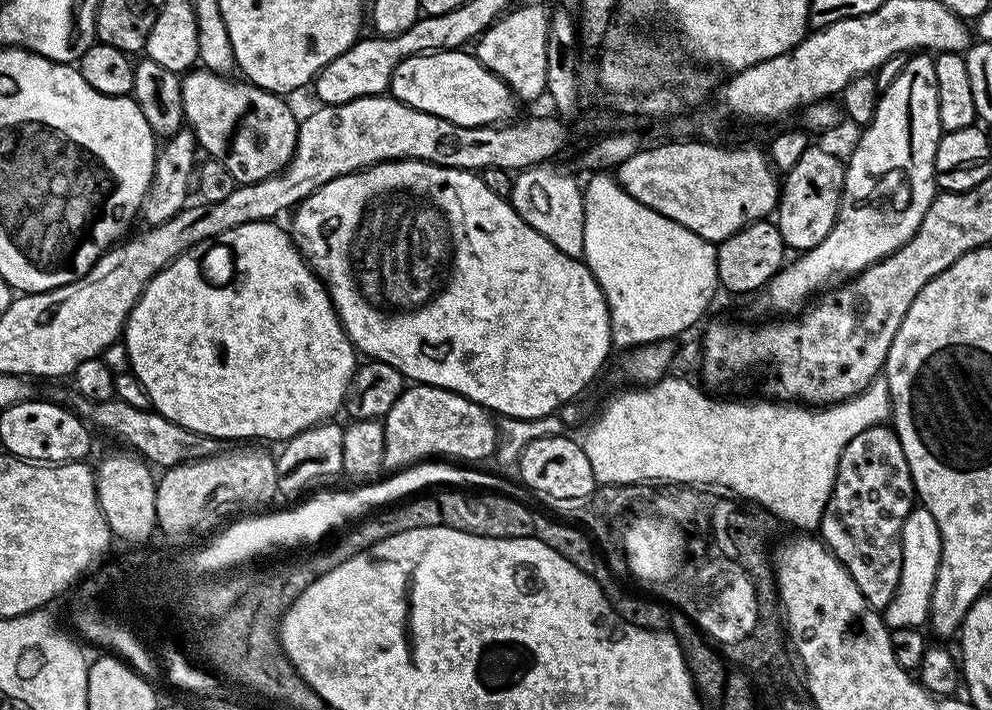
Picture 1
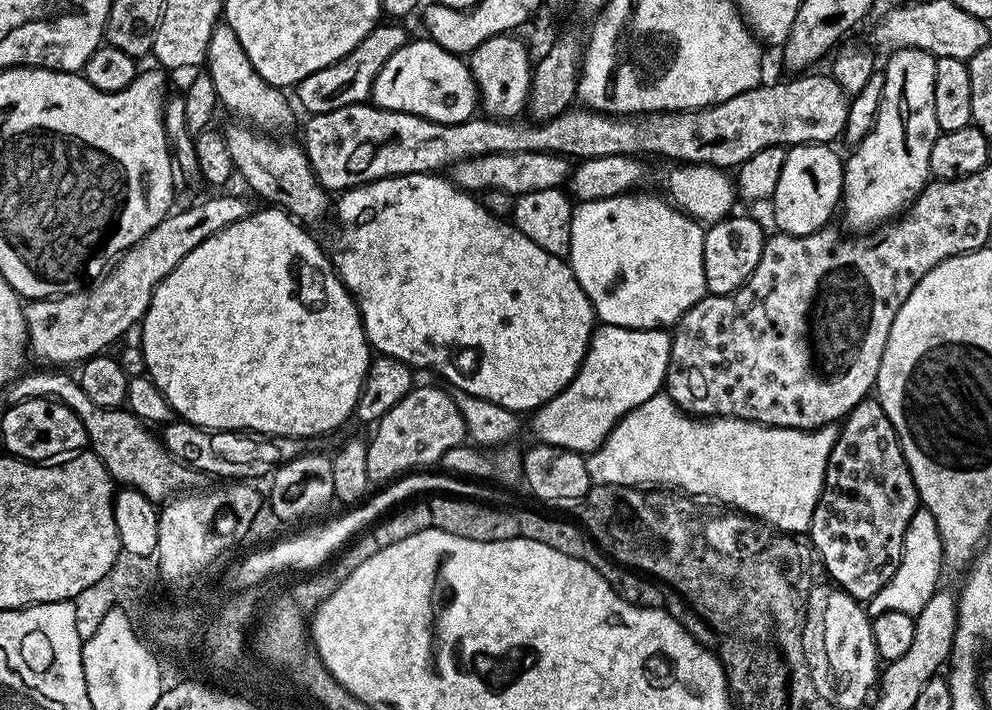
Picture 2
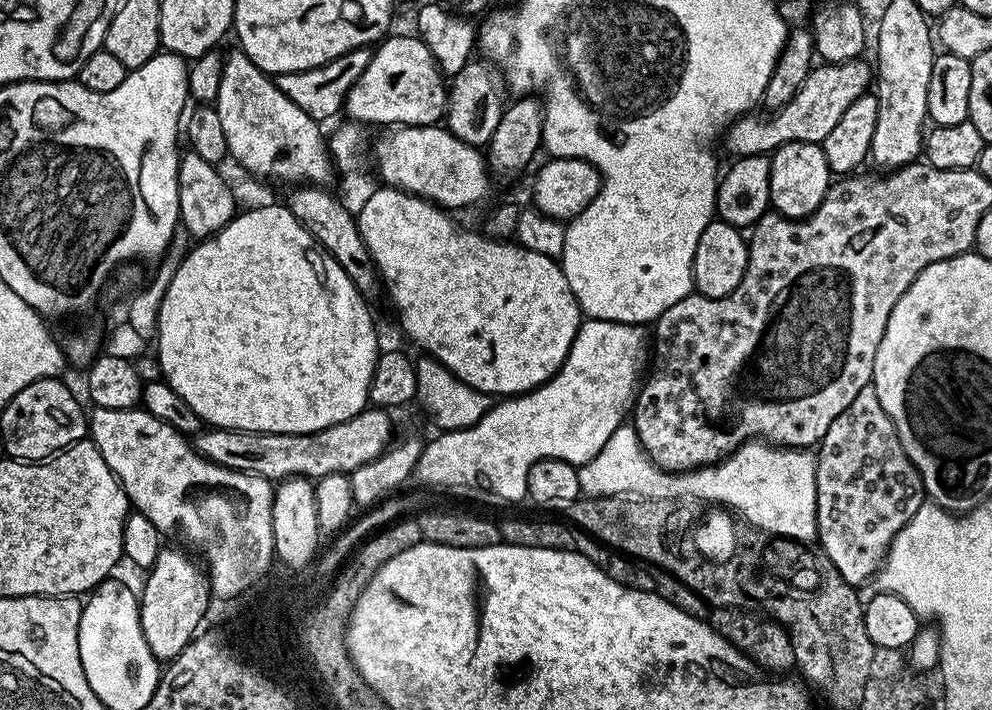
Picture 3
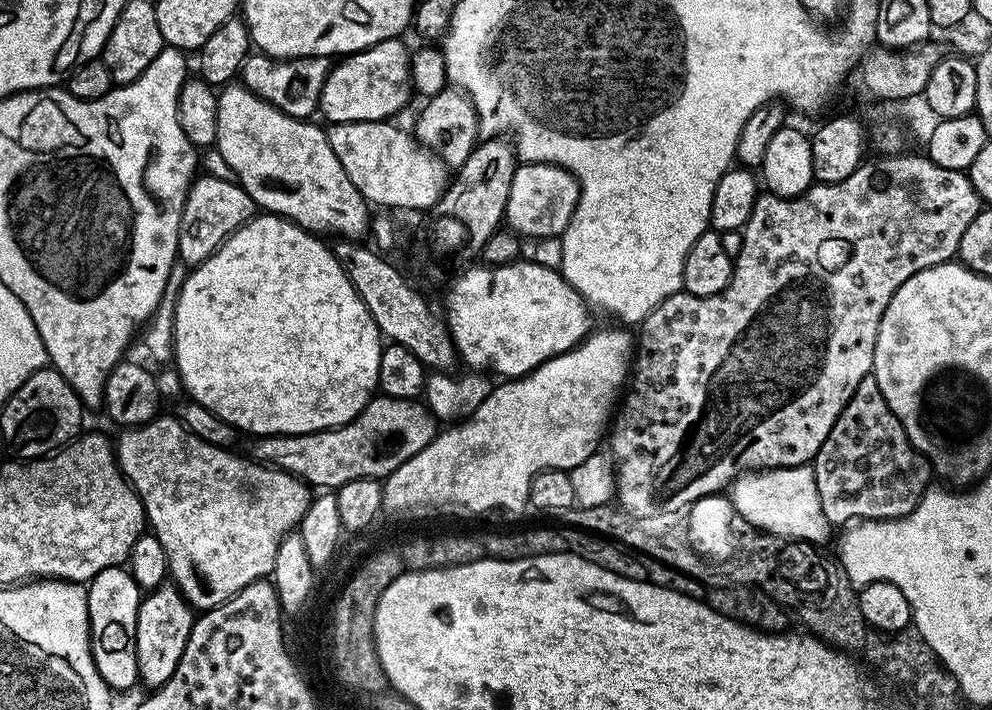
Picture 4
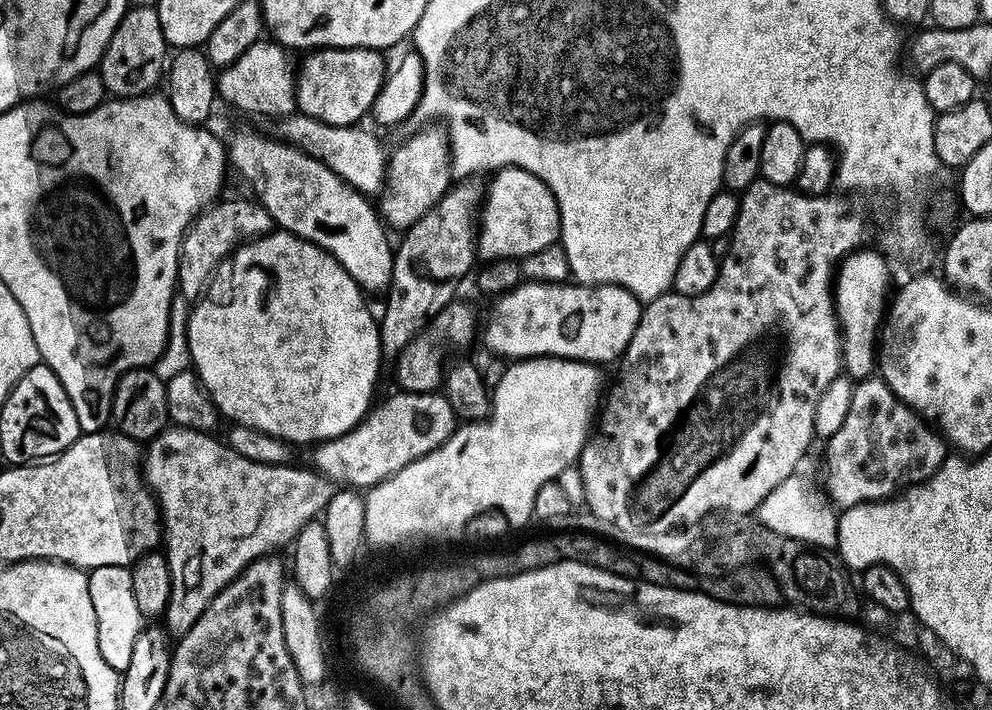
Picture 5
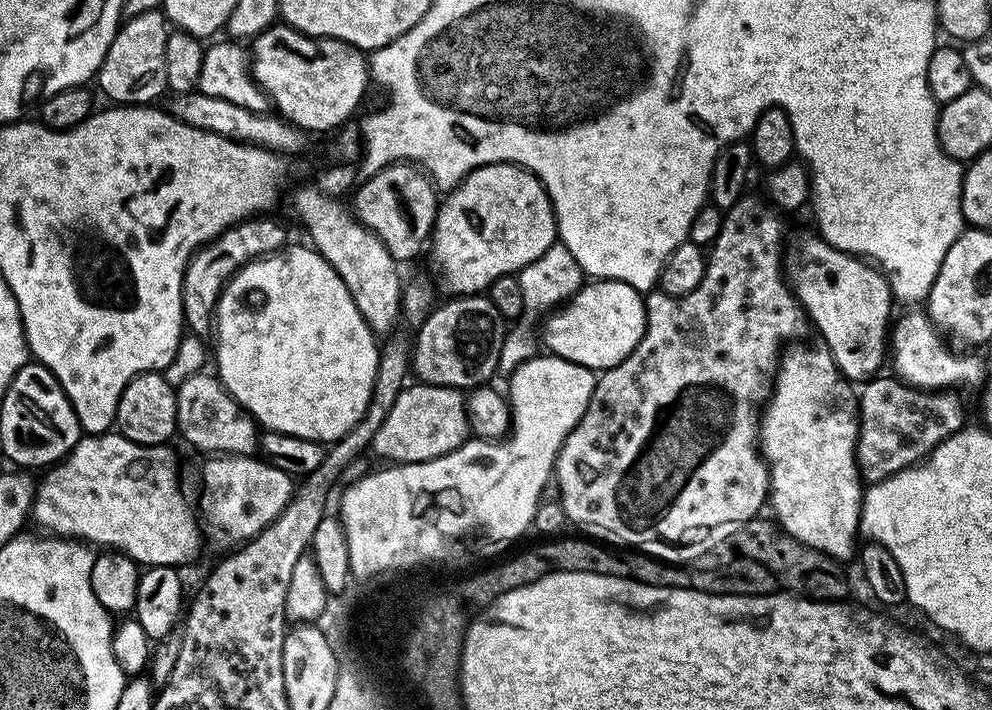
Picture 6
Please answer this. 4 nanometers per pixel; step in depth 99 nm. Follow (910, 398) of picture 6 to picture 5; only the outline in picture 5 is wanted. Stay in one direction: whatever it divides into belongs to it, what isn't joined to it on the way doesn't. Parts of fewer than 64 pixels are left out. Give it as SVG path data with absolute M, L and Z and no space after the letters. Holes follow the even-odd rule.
M873 374L859 381L855 387L844 412L844 421L829 438L828 449L824 452L824 464L828 467L824 476L824 484L828 487L826 496L840 510L859 504L873 504L875 500L890 500L911 485L923 484L940 469L950 454L944 437L909 404L903 404L879 375Z

